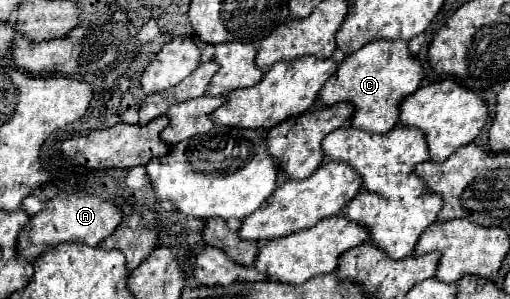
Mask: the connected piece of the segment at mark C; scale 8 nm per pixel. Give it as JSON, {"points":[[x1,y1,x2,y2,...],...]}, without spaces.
{"points":[[373,41,355,55,347,55,337,73,331,75,327,85,319,91,319,101,325,105,351,101,355,103,355,113,351,117,353,127,371,133,387,133,399,123,401,101,419,89,423,77,423,65,409,51,407,41]]}

